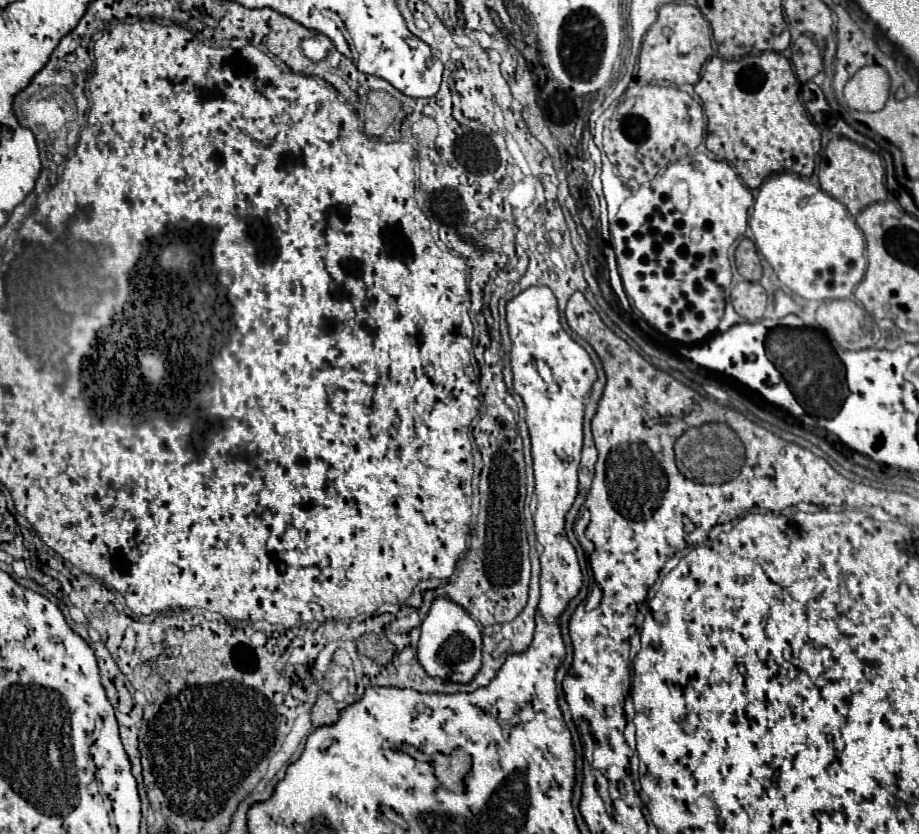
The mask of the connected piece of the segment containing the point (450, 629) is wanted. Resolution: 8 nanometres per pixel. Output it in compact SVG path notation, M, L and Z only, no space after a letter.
M437 597L421 623L421 639L417 649L419 663L431 677L447 677L455 683L469 683L481 669L481 637L483 631L479 623L461 605L447 597Z

